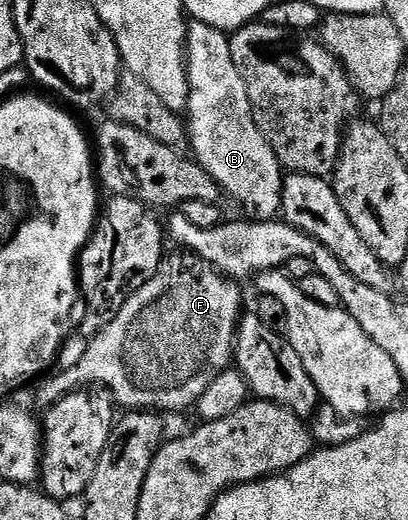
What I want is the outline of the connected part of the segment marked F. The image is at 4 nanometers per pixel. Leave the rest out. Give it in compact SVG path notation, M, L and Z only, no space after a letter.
M175 253L172 257L164 258L163 264L157 269L157 273L145 285L141 285L141 289L137 289L137 293L133 293L133 297L129 297L129 301L125 301L125 305L121 309L121 313L117 313L117 317L113 317L113 321L109 321L109 325L105 325L105 329L101 329L101 333L97 333L90 340L91 343L83 351L83 356L76 361L72 367L64 369L60 375L55 375L43 388L39 391L39 399L44 403L44 408L50 409L55 403L61 401L72 392L84 389L99 388L108 392L112 399L120 408L127 411L154 411L156 413L168 413L167 411L183 411L186 407L194 408L198 404L201 393L205 393L205 389L209 389L209 385L213 385L213 381L217 381L217 377L221 372L228 370L232 366L235 357L235 336L239 333L239 322L245 314L243 308L243 291L238 282L222 275L212 263L206 263L201 257L190 253Z

